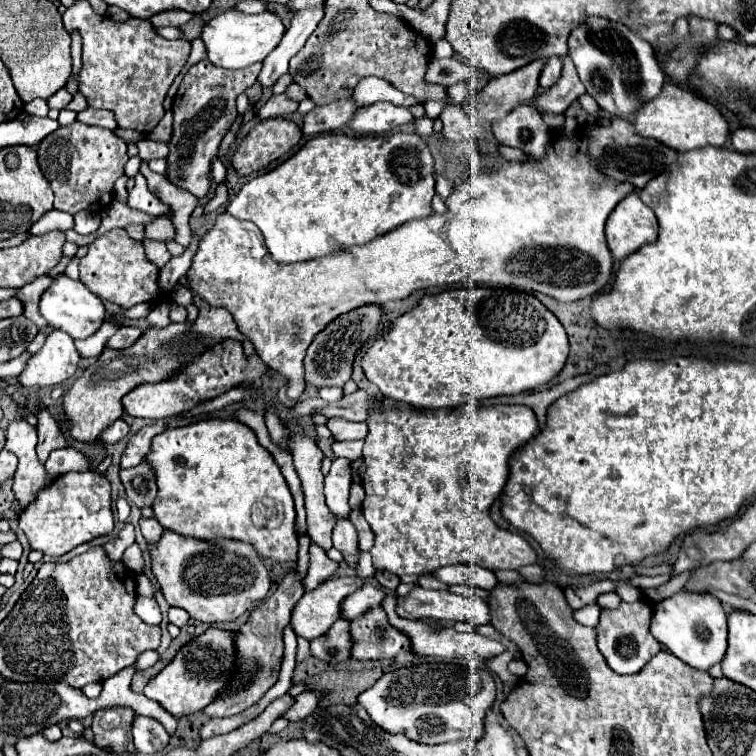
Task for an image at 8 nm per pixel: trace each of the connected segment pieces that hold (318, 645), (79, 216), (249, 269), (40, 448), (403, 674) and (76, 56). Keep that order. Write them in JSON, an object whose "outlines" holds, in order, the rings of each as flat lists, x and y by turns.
{"outlines":[[[337,620,325,636,311,642,311,654,325,662,345,662,351,658,351,634,349,620]],[[77,212,75,214,75,232,79,234,93,234,101,226,101,216,91,212]],[[579,126,571,136,551,140,543,158,505,162,487,172,473,172,463,184,453,188,451,196,445,200,445,214,405,222,403,228,377,236,365,246,351,246,311,262,277,264,269,256,261,230,253,222,243,222,221,212,213,230,201,238,199,252,187,272,191,290,211,306,221,306,231,312,237,330,253,342,261,360,271,366,271,370,285,376,291,400,297,400,305,388,303,358,313,338,331,320,359,306,381,306,389,300,407,298,415,290,471,280,487,286,501,284,525,292,543,292,565,304,593,296,609,284,613,266,613,256,605,242,605,220,615,204,633,192,633,186,613,184,613,180,605,180,605,176,593,168,593,158,587,152,589,132,593,132,593,126]],[[41,406,39,414,37,414,39,422,37,422,37,430,39,430,39,442,37,442,37,456,41,462,47,460,49,452,55,448,65,448,67,440,63,438,63,434,59,432,59,426,55,422,55,418]],[[423,662,383,674,369,690,357,696,357,702,367,710,371,720,393,734,405,734,421,744,441,744,457,740,479,740,483,736,485,712,495,702,495,682,487,670,463,664,435,664]],[[71,36,73,44,71,44,71,54,73,54,73,74,77,74,81,70,81,36]]]}

